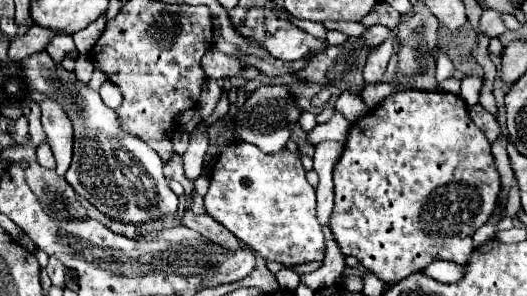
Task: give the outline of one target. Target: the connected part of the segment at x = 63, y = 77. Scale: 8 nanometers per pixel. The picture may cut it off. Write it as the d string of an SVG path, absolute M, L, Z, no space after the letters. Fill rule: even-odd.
M47 51L25 57L21 67L29 89L43 91L47 97L59 101L73 121L75 147L65 179L77 195L85 197L107 217L123 223L145 223L165 215L175 215L179 201L163 175L163 161L137 137L121 133L115 111L103 105L97 91L79 83L75 73L57 67Z

